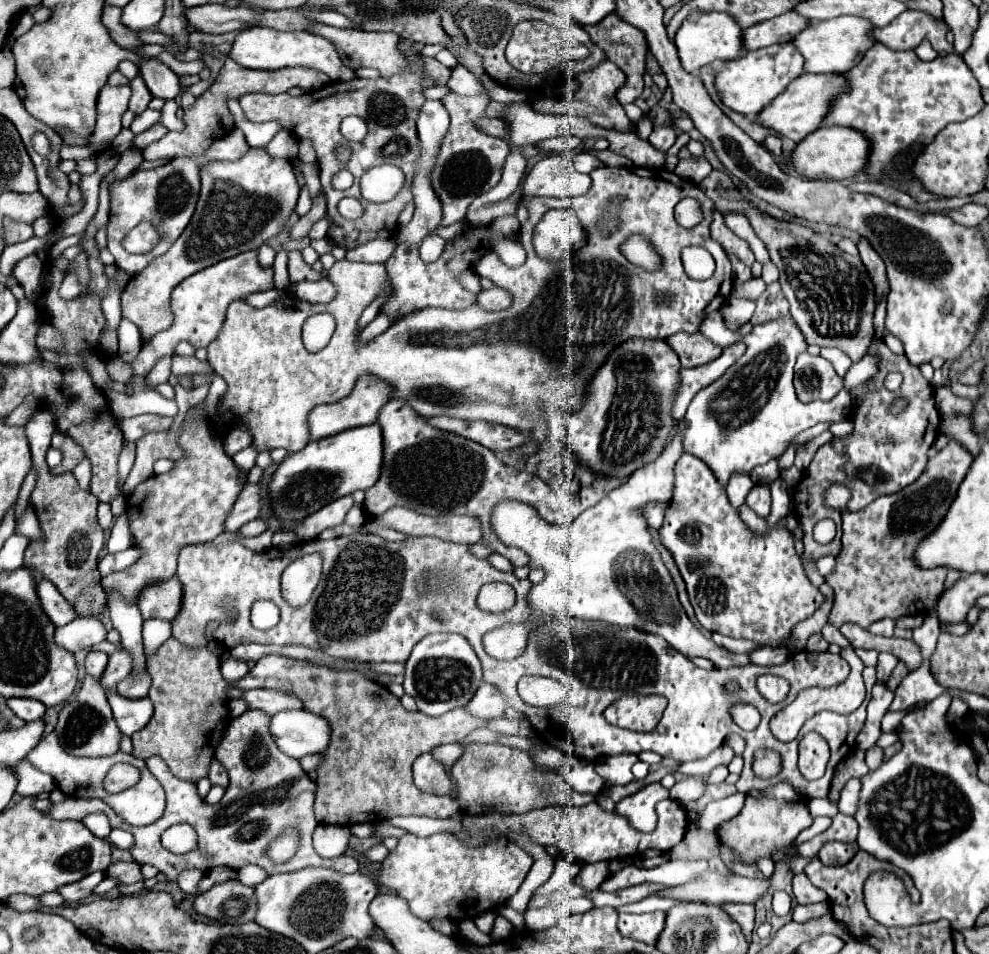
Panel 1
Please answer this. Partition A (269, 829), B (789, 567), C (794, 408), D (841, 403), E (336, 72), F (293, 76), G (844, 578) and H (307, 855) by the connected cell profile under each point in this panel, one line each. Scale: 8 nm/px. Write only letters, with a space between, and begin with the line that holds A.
A H
B
C D
E
F
G

